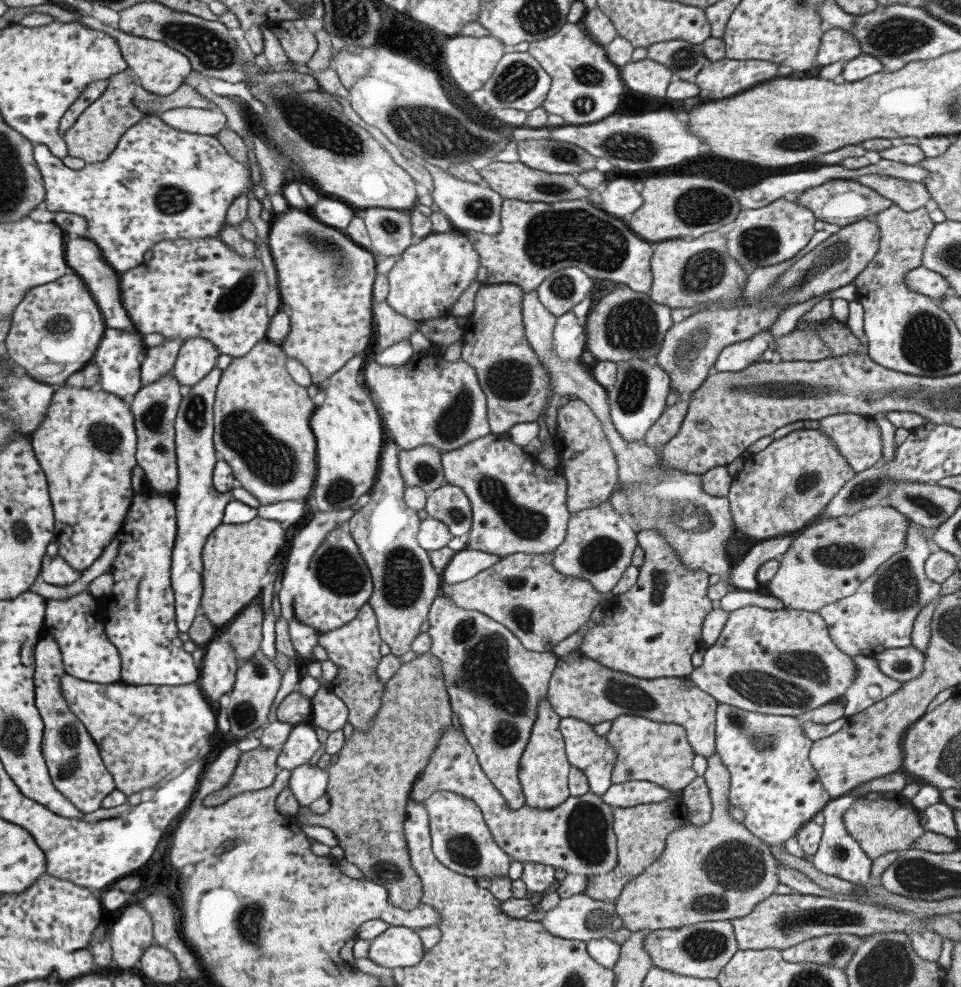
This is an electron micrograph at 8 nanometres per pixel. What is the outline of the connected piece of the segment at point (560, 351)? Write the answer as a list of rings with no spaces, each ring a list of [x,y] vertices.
[[[572,311],[556,317],[552,330],[552,351],[561,362],[579,359],[586,346],[584,325],[579,324]]]

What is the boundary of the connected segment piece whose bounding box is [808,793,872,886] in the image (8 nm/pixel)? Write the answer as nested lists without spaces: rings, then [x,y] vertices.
[[[847,793],[826,802],[826,805],[820,810],[824,816],[824,822],[817,851],[808,859],[814,868],[820,870],[823,874],[833,875],[847,882],[865,886],[868,884],[870,877],[872,860],[867,858],[867,855],[860,850],[857,842],[854,842],[853,838],[850,838],[849,835],[846,834],[845,827],[842,823],[842,814],[857,797],[859,796],[851,796]]]

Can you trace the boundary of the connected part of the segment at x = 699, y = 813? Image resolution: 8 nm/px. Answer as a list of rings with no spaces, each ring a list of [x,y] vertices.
[[[696,776],[689,785],[681,790],[681,793],[686,806],[684,814],[687,816],[687,822],[696,827],[703,826],[710,819],[712,811],[712,803],[704,779]]]

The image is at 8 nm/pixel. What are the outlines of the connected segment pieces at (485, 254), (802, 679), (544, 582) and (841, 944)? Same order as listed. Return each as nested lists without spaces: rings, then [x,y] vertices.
[[[502,199],[500,206],[500,231],[497,235],[480,235],[460,230],[465,238],[474,238],[473,250],[477,252],[480,267],[477,267],[476,280],[481,285],[514,284],[522,293],[535,291],[543,279],[561,268],[573,266],[587,274],[589,278],[612,280],[624,285],[633,292],[648,293],[651,287],[652,274],[649,266],[651,244],[639,240],[637,236],[629,236],[619,228],[627,228],[621,220],[601,212],[601,209],[589,206],[585,199],[564,200],[559,202],[523,202],[515,199]]]
[[[744,606],[728,613],[717,637],[703,652],[703,662],[686,677],[713,697],[719,704],[733,706],[747,712],[781,717],[804,717],[807,712],[835,701],[844,694],[856,676],[852,657],[842,653],[828,635],[826,622],[817,612],[806,610],[767,610],[758,606]]]
[[[515,553],[500,557],[473,578],[455,584],[441,582],[443,594],[462,609],[485,614],[502,624],[531,652],[552,652],[554,646],[584,625],[595,607],[602,607],[611,592],[598,593],[584,578],[566,577],[554,569],[547,554]]]
[[[826,934],[790,946],[780,955],[785,962],[814,962],[844,970],[861,941],[852,934]]]

